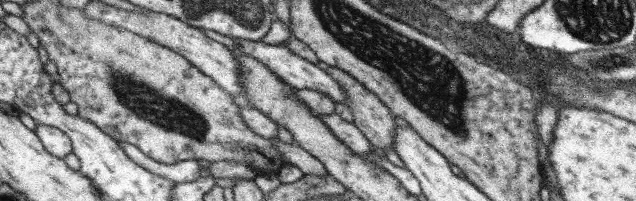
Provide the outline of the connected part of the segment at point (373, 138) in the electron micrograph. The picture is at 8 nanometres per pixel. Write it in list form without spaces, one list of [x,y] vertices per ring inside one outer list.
[[[292,35],[287,38],[285,44],[283,45],[286,48],[289,48],[291,52],[295,55],[298,55],[301,59],[316,65],[318,68],[321,68],[325,73],[329,74],[335,82],[339,83],[339,86],[343,88],[345,92],[345,100],[347,100],[347,108],[351,110],[353,114],[353,125],[363,133],[363,136],[369,141],[372,146],[379,147],[379,149],[392,149],[394,136],[396,135],[395,125],[398,123],[398,117],[394,116],[386,105],[383,105],[382,101],[379,101],[379,98],[376,95],[373,95],[369,90],[365,89],[361,83],[356,79],[353,79],[345,71],[337,69],[336,67],[329,67],[326,63],[319,61],[316,55],[307,47],[304,43],[301,43],[297,38]]]

